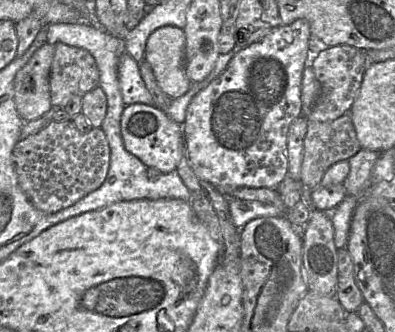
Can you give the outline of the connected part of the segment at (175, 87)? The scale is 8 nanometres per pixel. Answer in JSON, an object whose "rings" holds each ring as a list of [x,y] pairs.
{"rings":[[[171,25],[155,29],[148,37],[144,52],[144,60],[151,66],[159,87],[172,99],[186,94],[192,82],[186,76],[184,66],[186,37],[184,30]]]}

